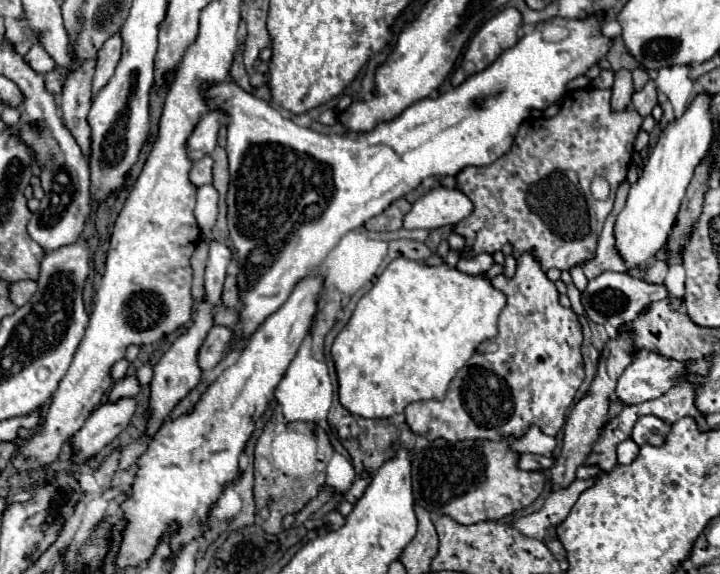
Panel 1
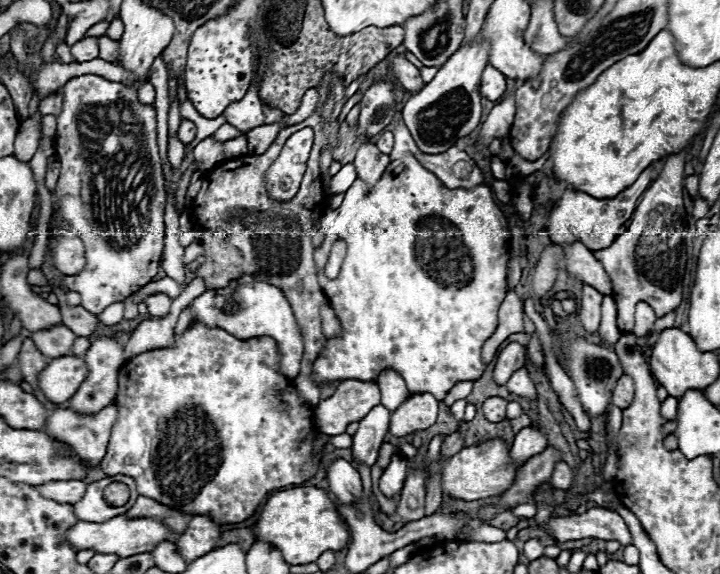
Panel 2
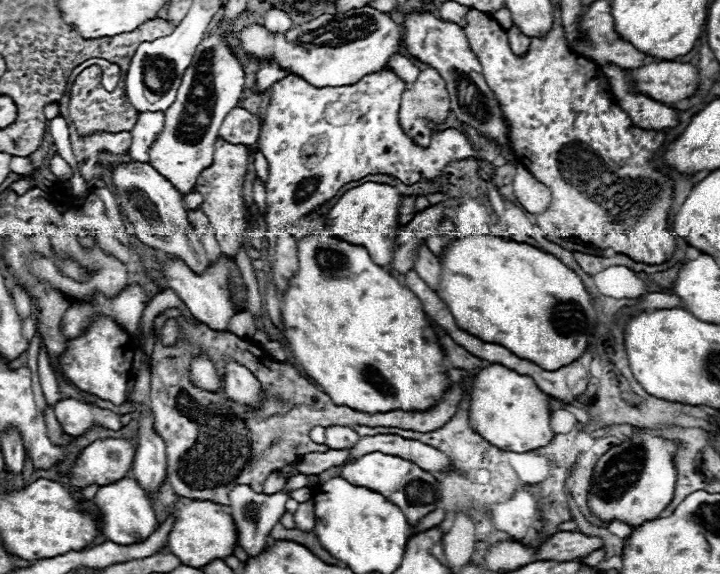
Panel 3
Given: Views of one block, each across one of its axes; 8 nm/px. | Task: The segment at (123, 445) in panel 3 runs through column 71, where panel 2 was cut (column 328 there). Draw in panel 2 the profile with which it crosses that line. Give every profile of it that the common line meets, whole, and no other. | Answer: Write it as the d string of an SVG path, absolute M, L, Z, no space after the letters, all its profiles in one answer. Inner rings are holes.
M334 460L328 468L330 492L336 494L340 504L352 504L362 498L362 482L358 470L346 460Z

